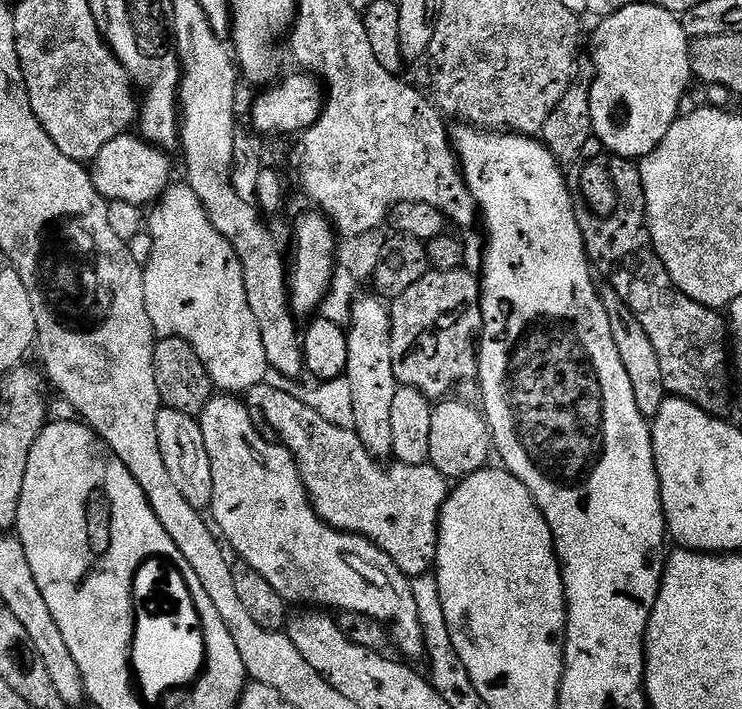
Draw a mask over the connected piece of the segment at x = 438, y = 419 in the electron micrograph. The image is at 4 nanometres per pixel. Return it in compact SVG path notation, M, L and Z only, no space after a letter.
M444 398L433 407L430 422L430 454L428 463L447 476L449 481L459 482L464 477L479 472L489 463L488 455L494 452L492 431L479 408L464 406L453 398Z

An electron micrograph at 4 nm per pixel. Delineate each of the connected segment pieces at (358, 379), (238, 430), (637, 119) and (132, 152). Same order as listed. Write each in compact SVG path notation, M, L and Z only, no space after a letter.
M361 295L352 303L352 319L346 325L348 333L348 370L346 379L354 394L355 431L362 446L377 458L392 456L394 429L390 426L390 406L398 387L394 378L394 362L390 354L392 314L389 305L379 295Z
M232 394L213 395L198 419L206 442L206 454L210 454L210 474L214 477L210 516L213 516L214 524L216 519L215 527L227 547L233 553L236 551L243 563L258 570L258 574L262 574L289 605L366 614L390 626L391 643L394 648L396 644L401 657L412 662L421 659L425 655L423 632L417 603L411 593L411 579L398 570L394 561L374 542L364 536L355 536L353 532L339 532L320 519L312 509L312 500L298 474L296 459L283 444L261 431L243 399Z
M650 2L619 8L613 16L603 17L597 24L600 25L596 28L596 37L590 49L592 65L596 67L596 77L592 79L590 90L590 118L595 139L601 140L615 156L649 156L681 115L680 103L684 100L688 80L693 79L688 53L690 37L684 32L683 23L673 13Z
M139 135L119 136L106 142L95 160L91 161L92 185L109 202L121 200L141 206L155 205L173 179L172 164L168 161L168 156L167 151L157 148L155 144L149 144Z

